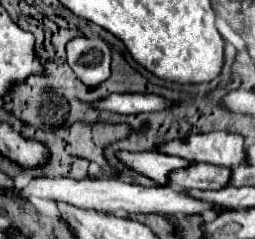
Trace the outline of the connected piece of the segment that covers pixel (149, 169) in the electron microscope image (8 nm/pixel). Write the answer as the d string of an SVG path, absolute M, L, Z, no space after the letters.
M120 151L118 157L128 167L132 167L134 171L150 177L152 181L156 181L162 187L170 185L170 173L172 171L190 167L190 161L186 161L182 157L160 153L160 151L152 151L152 153L126 153L126 151Z

